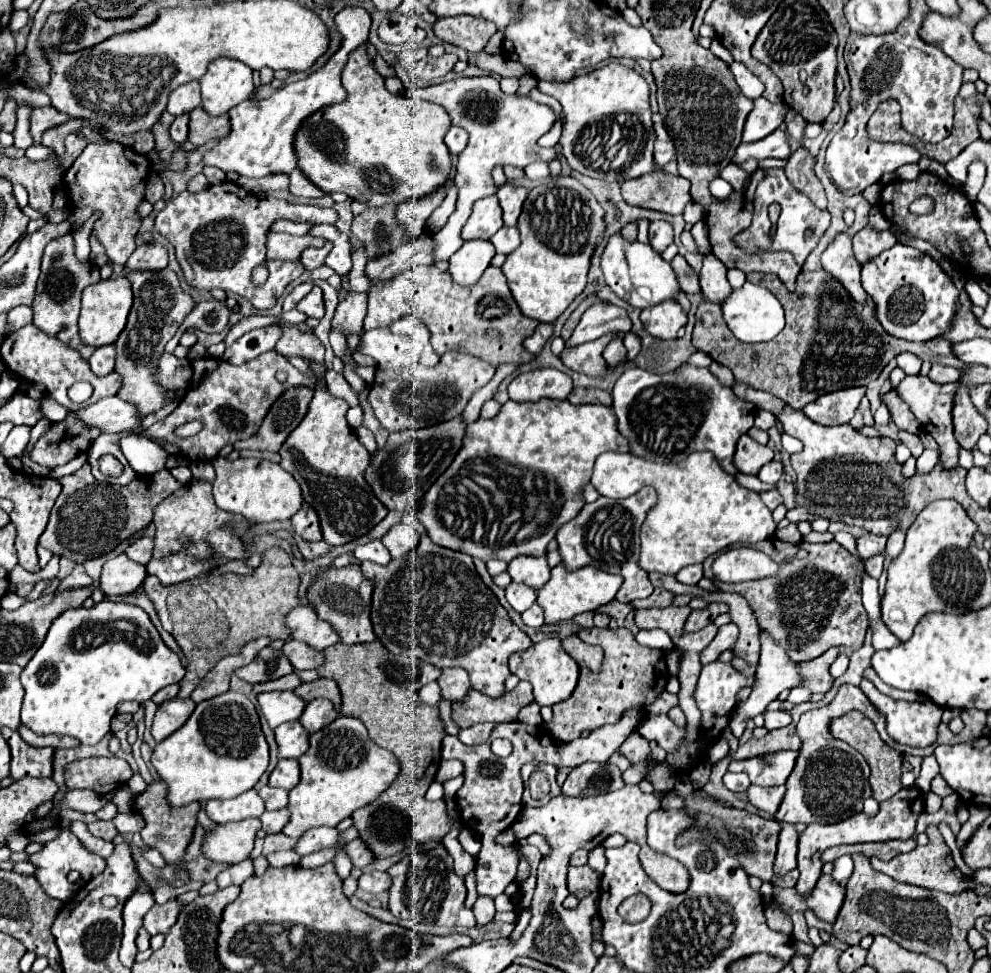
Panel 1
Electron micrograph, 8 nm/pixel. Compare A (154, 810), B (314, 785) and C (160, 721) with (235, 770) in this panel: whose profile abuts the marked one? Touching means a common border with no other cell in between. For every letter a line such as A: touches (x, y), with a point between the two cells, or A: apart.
A: touches (170, 802)
B: apart
C: touches (180, 726)

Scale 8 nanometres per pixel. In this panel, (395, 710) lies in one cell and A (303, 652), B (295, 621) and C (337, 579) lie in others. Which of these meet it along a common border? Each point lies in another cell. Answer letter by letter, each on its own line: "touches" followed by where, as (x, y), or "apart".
A: touches (325, 660)
B: touches (331, 645)
C: touches (358, 643)

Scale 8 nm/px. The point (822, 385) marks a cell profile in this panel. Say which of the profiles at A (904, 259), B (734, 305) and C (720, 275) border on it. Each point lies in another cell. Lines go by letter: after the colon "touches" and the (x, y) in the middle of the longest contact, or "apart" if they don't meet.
A: touches (894, 336)
B: touches (755, 342)
C: touches (712, 301)

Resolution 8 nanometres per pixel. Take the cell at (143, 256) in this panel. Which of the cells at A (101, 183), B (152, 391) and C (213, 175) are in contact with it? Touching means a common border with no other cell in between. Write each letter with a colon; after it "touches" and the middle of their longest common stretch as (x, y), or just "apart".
A: touches (128, 256)
B: touches (146, 269)
C: apart

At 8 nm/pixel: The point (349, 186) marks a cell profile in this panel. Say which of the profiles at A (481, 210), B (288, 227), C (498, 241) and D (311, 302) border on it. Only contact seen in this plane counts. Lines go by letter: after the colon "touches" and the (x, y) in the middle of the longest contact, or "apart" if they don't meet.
A: apart
B: apart
C: apart
D: apart

